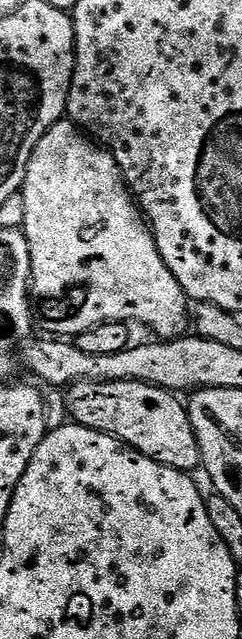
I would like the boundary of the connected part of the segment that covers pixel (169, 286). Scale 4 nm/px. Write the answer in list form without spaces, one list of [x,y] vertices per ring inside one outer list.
[[[65,118],[59,120],[50,130],[46,130],[43,138],[36,143],[32,151],[32,157],[28,163],[28,169],[24,175],[22,189],[25,198],[25,220],[22,227],[26,242],[30,246],[30,278],[28,279],[28,291],[30,303],[37,321],[44,323],[45,333],[56,338],[75,338],[82,330],[88,330],[95,324],[110,324],[113,322],[133,322],[137,320],[145,324],[152,332],[157,332],[161,341],[175,340],[185,335],[190,324],[190,301],[188,295],[182,290],[178,278],[170,274],[166,262],[162,262],[162,254],[158,250],[155,238],[148,226],[148,221],[140,211],[137,201],[134,199],[129,187],[124,182],[124,174],[121,172],[118,162],[109,154],[107,148],[97,141],[89,138],[81,129],[77,128],[71,120]]]

